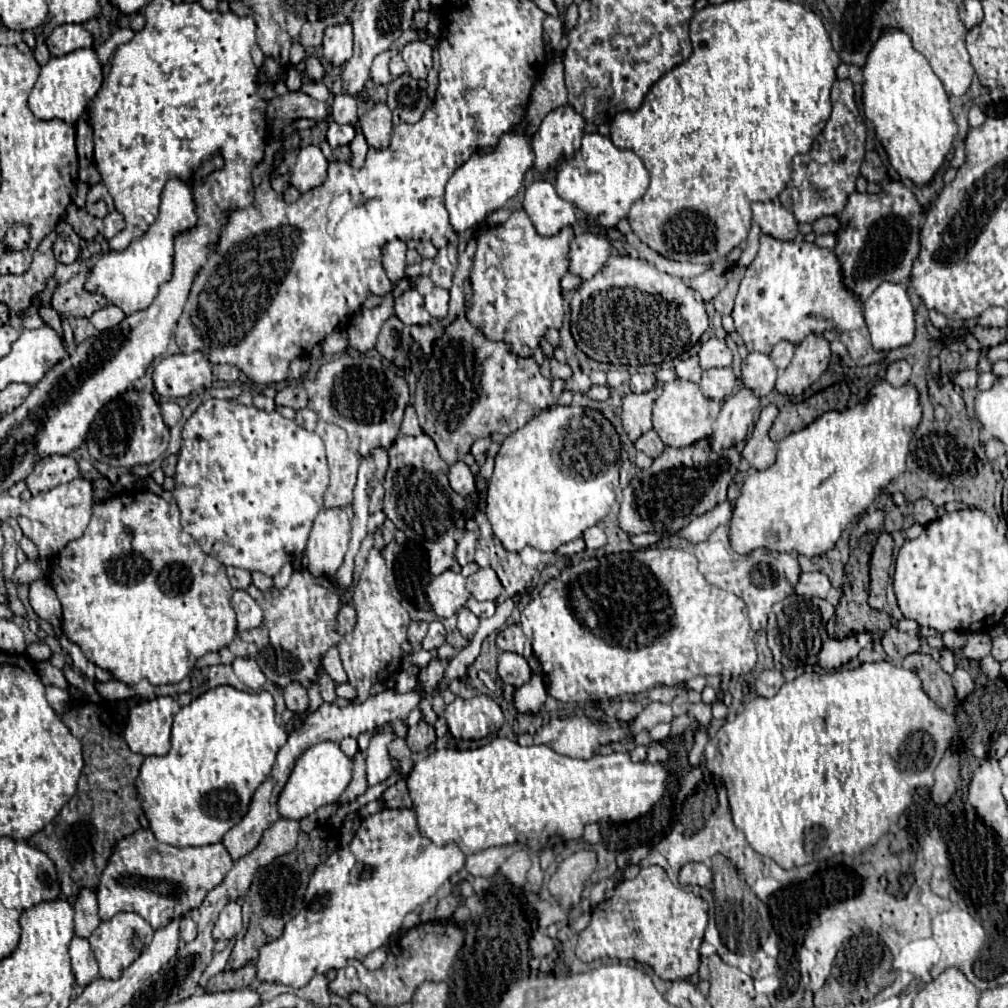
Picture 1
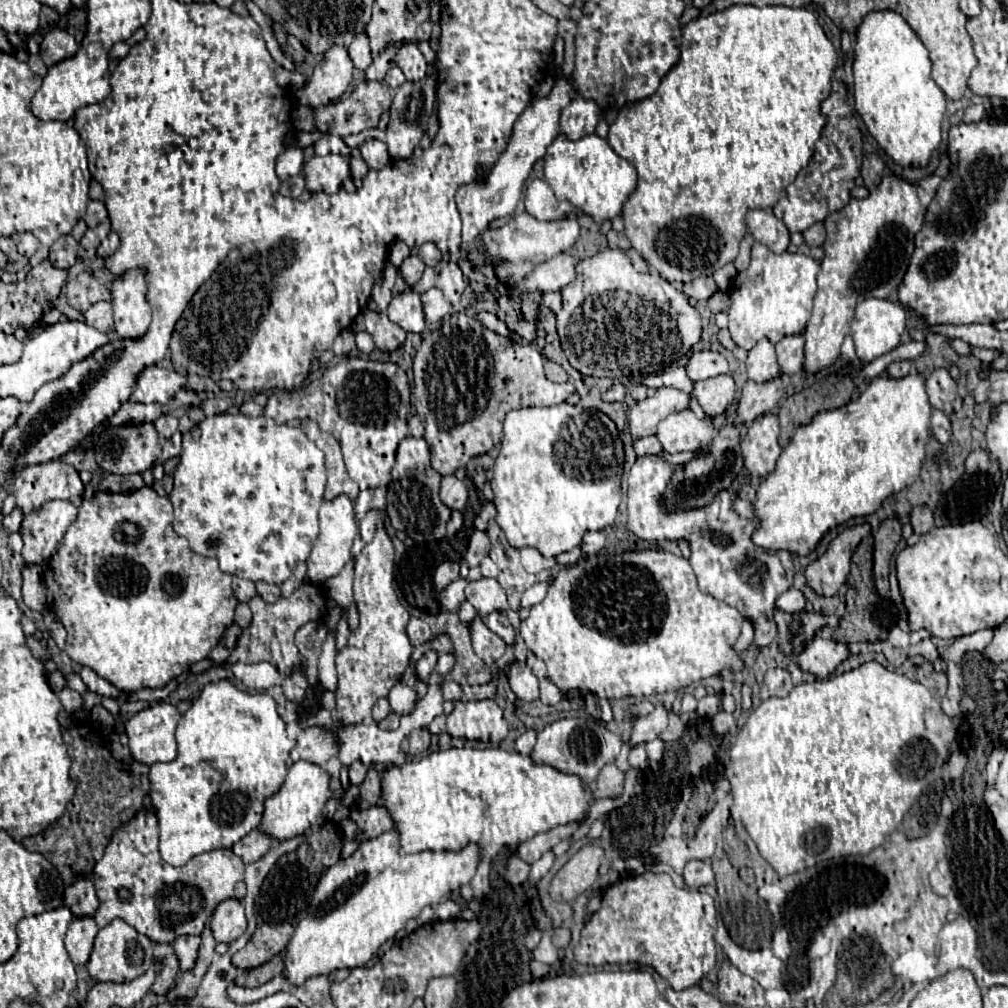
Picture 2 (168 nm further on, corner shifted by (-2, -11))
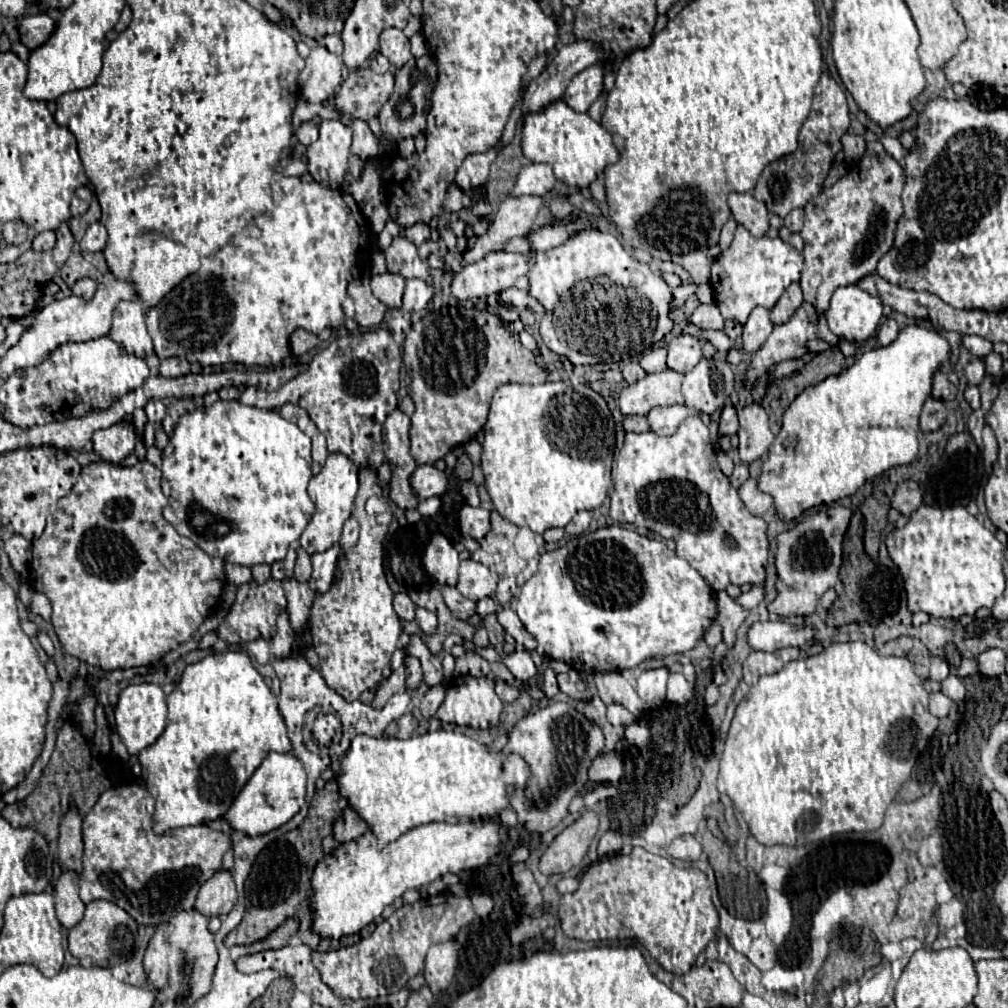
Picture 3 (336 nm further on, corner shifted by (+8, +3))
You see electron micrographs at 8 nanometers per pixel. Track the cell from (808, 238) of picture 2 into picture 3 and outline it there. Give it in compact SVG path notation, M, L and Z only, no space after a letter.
M793 209L793 211L785 217L785 227L787 227L791 233L799 233L799 231L803 229L803 221L805 221L803 209Z

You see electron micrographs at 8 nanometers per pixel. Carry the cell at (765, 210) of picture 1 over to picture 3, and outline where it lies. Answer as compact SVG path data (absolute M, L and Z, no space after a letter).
M731 193L729 207L735 221L743 225L751 235L763 237L767 233L771 213L763 205L763 201L757 201L751 193Z

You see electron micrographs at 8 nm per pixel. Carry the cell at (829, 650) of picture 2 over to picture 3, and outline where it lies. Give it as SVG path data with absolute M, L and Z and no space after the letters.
M785 621L755 623L749 629L749 645L755 651L779 651L785 647L805 647L815 639L815 629L809 625L791 625Z

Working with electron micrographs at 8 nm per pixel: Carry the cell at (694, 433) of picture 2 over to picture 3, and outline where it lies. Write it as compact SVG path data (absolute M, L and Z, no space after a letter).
M671 405L671 407L651 409L647 419L649 419L653 433L667 437L667 435L673 435L679 429L679 425L687 419L687 415L689 415L689 409L685 405Z

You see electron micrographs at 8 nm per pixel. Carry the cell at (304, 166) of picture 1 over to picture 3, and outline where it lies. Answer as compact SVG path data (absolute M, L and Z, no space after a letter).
M321 121L319 139L307 147L307 167L315 181L339 189L347 173L351 127L341 121Z

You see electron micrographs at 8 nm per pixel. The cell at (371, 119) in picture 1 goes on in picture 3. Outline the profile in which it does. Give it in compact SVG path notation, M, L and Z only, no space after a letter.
M353 119L353 145L351 145L351 153L361 157L363 161L377 157L379 155L379 143L377 137L371 133L367 121L361 119Z

